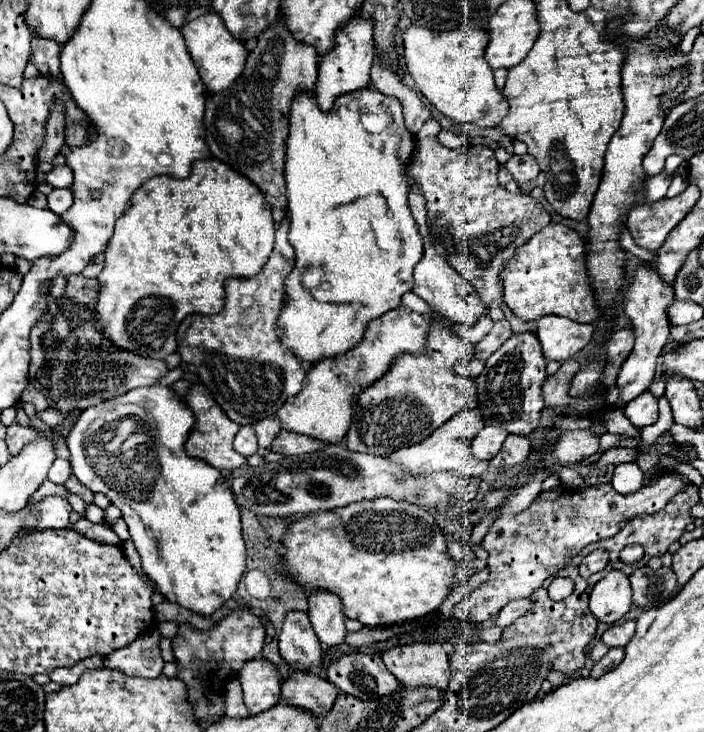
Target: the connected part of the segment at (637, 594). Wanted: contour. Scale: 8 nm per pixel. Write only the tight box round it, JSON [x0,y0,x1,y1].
[630,567,676,607]

